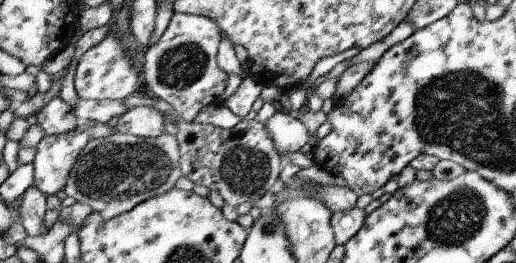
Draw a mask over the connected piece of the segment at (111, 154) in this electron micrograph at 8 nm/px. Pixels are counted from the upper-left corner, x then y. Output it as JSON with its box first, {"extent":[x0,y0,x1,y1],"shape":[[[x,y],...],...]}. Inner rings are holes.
{"extent":[63,130,183,220],"shape":[[[173,130],[163,132],[156,138],[147,137],[147,139],[119,132],[110,136],[95,138],[87,141],[85,147],[78,153],[77,159],[69,172],[63,193],[73,197],[77,202],[90,205],[93,212],[99,212],[104,220],[108,220],[128,212],[146,199],[173,188],[175,182],[183,176],[180,170],[179,158],[180,149]]]}

